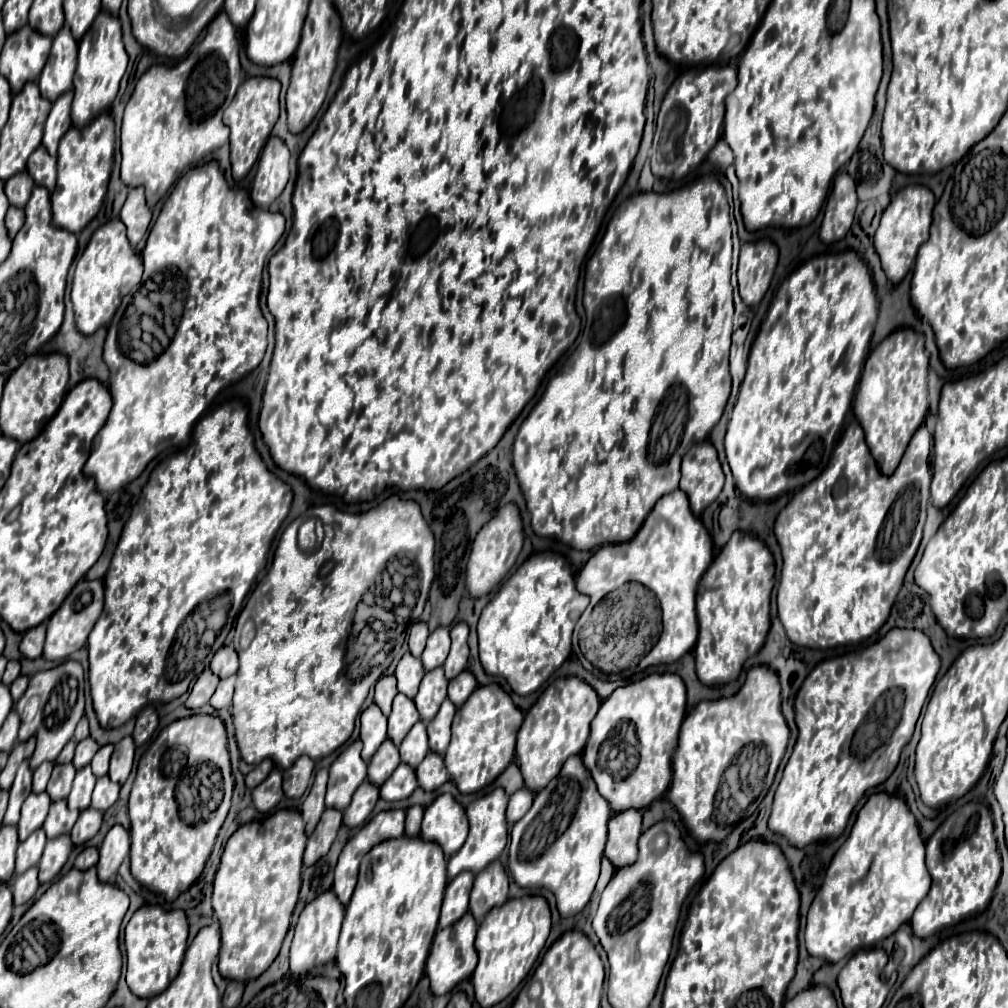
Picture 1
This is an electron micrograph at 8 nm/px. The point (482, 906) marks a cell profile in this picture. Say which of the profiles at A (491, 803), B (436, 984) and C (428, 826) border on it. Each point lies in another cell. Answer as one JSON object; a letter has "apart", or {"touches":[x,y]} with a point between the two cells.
{"A":{"touches":[486,865]},"B":{"touches":[473,917]},"C":"apart"}

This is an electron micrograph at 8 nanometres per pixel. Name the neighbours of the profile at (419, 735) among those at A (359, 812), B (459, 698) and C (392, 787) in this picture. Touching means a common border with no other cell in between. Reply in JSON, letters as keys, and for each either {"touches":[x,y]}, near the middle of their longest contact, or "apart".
{"A":"apart","B":"apart","C":{"touches":[408,764]}}

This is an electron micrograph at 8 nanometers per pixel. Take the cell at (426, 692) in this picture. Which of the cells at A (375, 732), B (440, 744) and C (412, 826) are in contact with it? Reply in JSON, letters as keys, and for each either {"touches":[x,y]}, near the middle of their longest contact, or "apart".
{"A":"apart","B":{"touches":[437,711]},"C":"apart"}

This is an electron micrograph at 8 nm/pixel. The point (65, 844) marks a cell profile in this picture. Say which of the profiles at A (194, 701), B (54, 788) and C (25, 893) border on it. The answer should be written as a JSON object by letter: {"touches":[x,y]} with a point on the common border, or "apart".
{"A":"apart","B":"apart","C":{"touches":[38,874]}}

